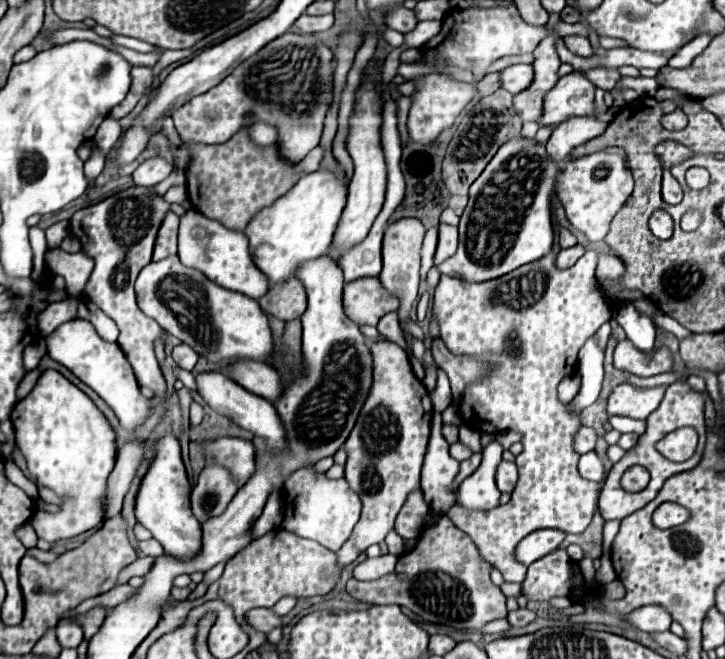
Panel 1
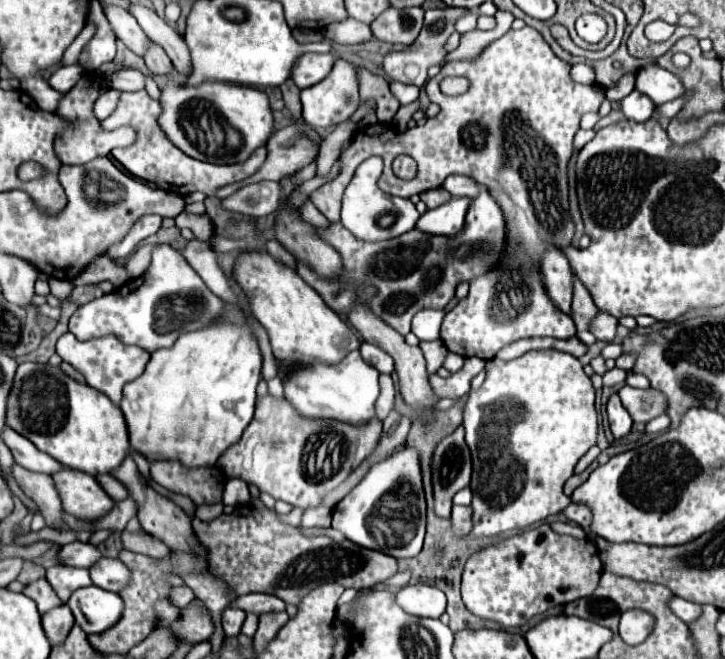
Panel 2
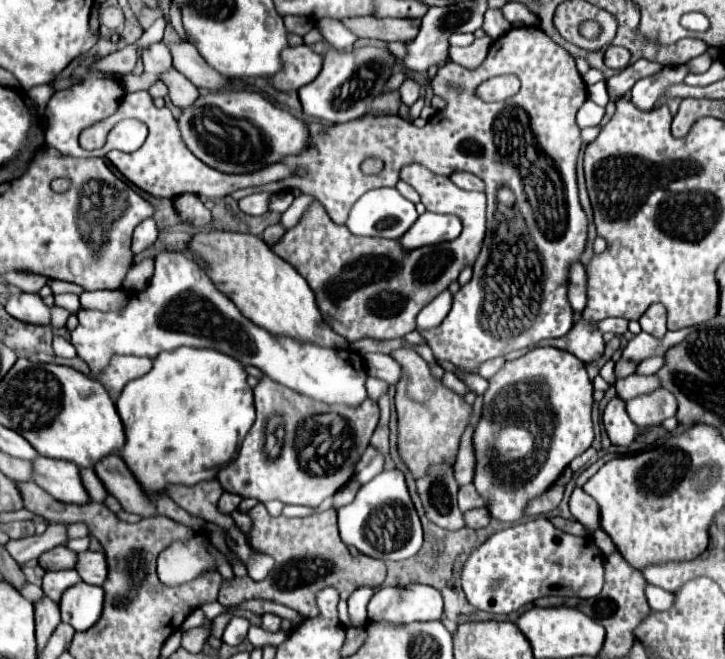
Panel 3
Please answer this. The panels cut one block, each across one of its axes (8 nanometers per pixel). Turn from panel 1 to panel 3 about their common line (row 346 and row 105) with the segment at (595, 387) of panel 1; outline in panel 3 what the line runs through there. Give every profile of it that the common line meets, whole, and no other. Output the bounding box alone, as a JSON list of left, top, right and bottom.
[578,100,604,128]

